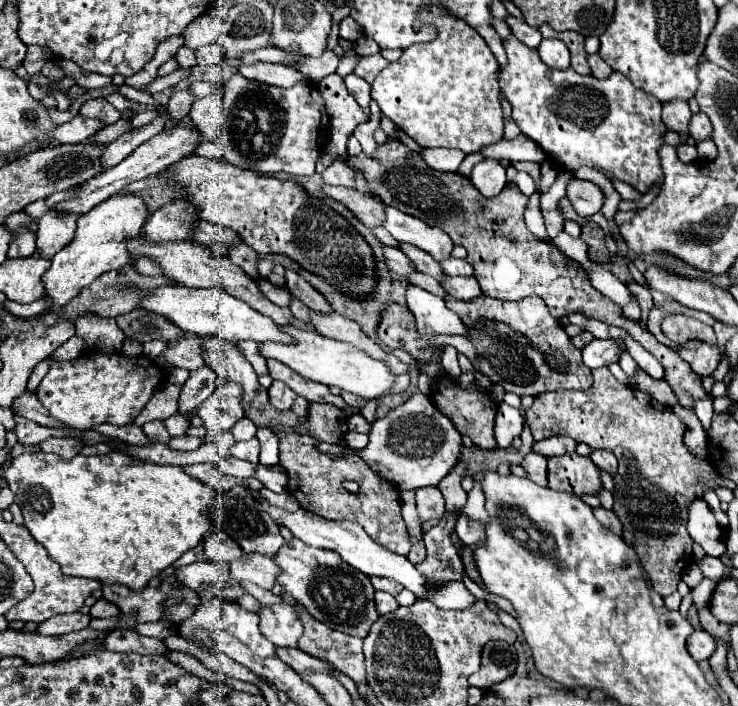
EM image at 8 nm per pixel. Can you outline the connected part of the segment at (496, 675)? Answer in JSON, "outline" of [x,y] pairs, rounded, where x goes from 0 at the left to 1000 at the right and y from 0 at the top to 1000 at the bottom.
{"outline":[[[663,908],[654,916],[654,939],[646,953],[636,959],[636,970],[663,976],[671,967],[692,959],[701,942],[698,916],[684,908]]]}

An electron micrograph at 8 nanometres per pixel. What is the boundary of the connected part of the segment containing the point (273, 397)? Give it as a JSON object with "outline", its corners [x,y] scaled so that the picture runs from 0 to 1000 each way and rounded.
{"outline":[[[370,540],[370,545],[364,548],[364,568],[373,579],[378,582],[389,582],[394,579],[397,568],[400,568],[400,557],[383,542],[383,540]]]}

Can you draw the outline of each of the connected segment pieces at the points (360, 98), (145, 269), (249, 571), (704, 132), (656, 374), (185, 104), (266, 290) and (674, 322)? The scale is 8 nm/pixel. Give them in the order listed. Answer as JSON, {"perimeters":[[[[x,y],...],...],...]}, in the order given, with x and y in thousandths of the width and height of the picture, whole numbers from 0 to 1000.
{"perimeters":[[[[476,103],[476,106],[467,109],[467,120],[470,120],[470,129],[481,137],[481,143],[484,143],[492,154],[497,154],[500,146],[503,146],[503,137],[500,137],[503,120],[500,120],[495,112],[484,109],[481,103]]],[[[187,364],[182,368],[183,380],[188,387],[202,391],[215,391],[218,390],[218,378],[202,364]]],[[[337,783],[327,786],[321,795],[310,797],[313,817],[321,823],[340,823],[356,834],[370,834],[373,817],[375,817],[375,800],[370,797],[367,789]]],[[[944,160],[936,166],[936,174],[934,174],[934,191],[947,203],[947,200],[955,200],[963,194],[963,171],[953,163],[953,160]]],[[[847,477],[847,486],[850,486],[850,494],[855,500],[855,506],[863,511],[863,517],[879,528],[885,537],[898,537],[898,517],[879,500],[874,497],[863,483],[858,483],[855,477]]],[[[253,126],[240,129],[240,132],[229,140],[229,146],[226,146],[229,163],[232,163],[237,171],[245,171],[248,166],[253,166],[253,160],[256,160],[262,143],[264,143],[264,137],[262,137]]],[[[362,395],[348,398],[348,407],[354,407],[354,415],[356,415],[367,429],[373,429],[373,432],[378,432],[378,435],[389,435],[389,432],[392,432],[392,424],[394,424],[394,415],[392,415],[392,412],[367,404]]],[[[898,446],[896,466],[901,477],[907,477],[915,486],[928,486],[936,480],[950,480],[958,486],[972,486],[969,483],[969,469],[950,455],[931,449],[931,446]]]]}

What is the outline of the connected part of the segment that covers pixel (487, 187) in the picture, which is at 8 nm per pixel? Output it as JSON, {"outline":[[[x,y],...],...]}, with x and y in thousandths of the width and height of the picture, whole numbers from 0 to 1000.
{"outline":[[[654,225],[649,228],[636,254],[641,256],[641,262],[652,271],[652,276],[657,279],[671,279],[682,271],[682,265],[687,262],[687,251],[684,251],[684,237],[673,228],[673,225]]]}

